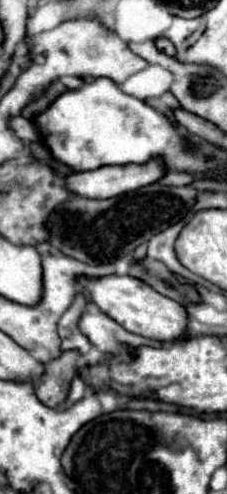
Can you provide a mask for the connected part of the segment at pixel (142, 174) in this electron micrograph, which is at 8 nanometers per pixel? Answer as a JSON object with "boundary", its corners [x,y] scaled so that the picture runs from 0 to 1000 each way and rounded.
{"boundary":[[[639,328],[639,336],[445,336],[295,356],[295,381],[374,401],[498,401],[700,368],[727,348],[692,328]]]}

